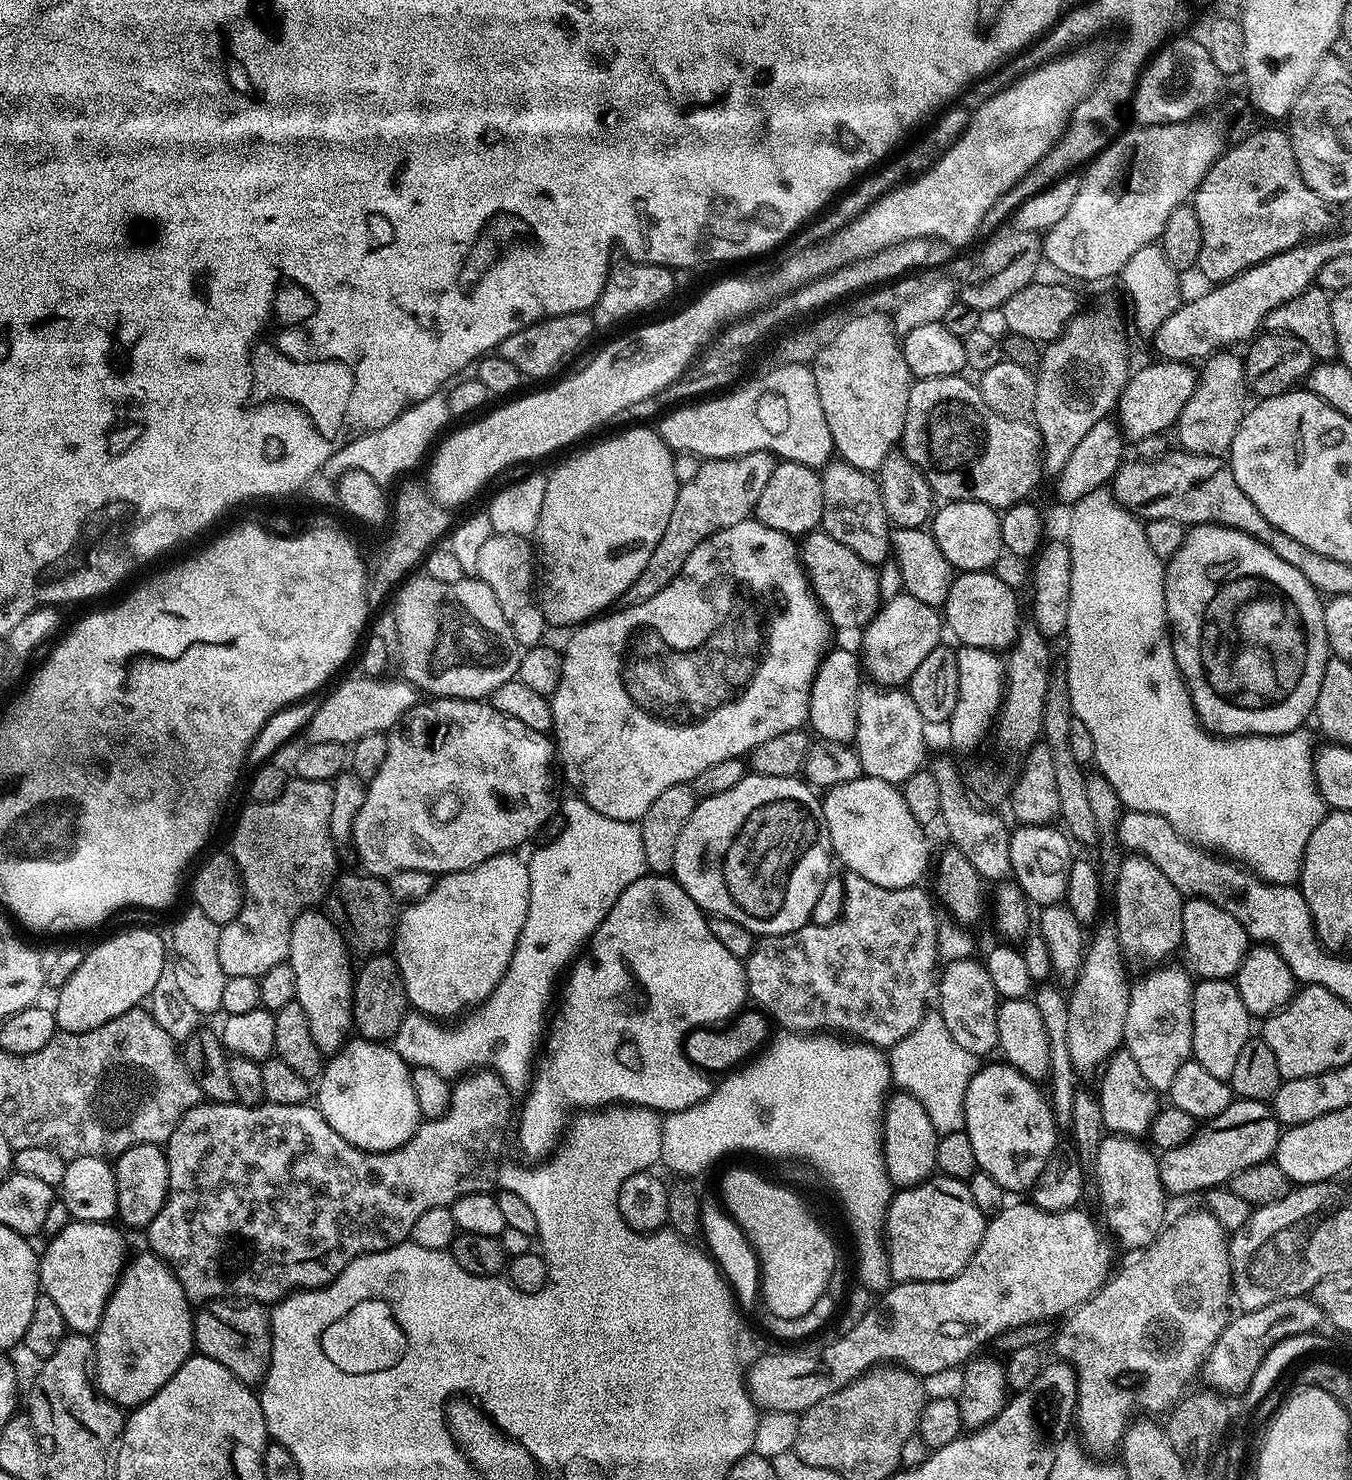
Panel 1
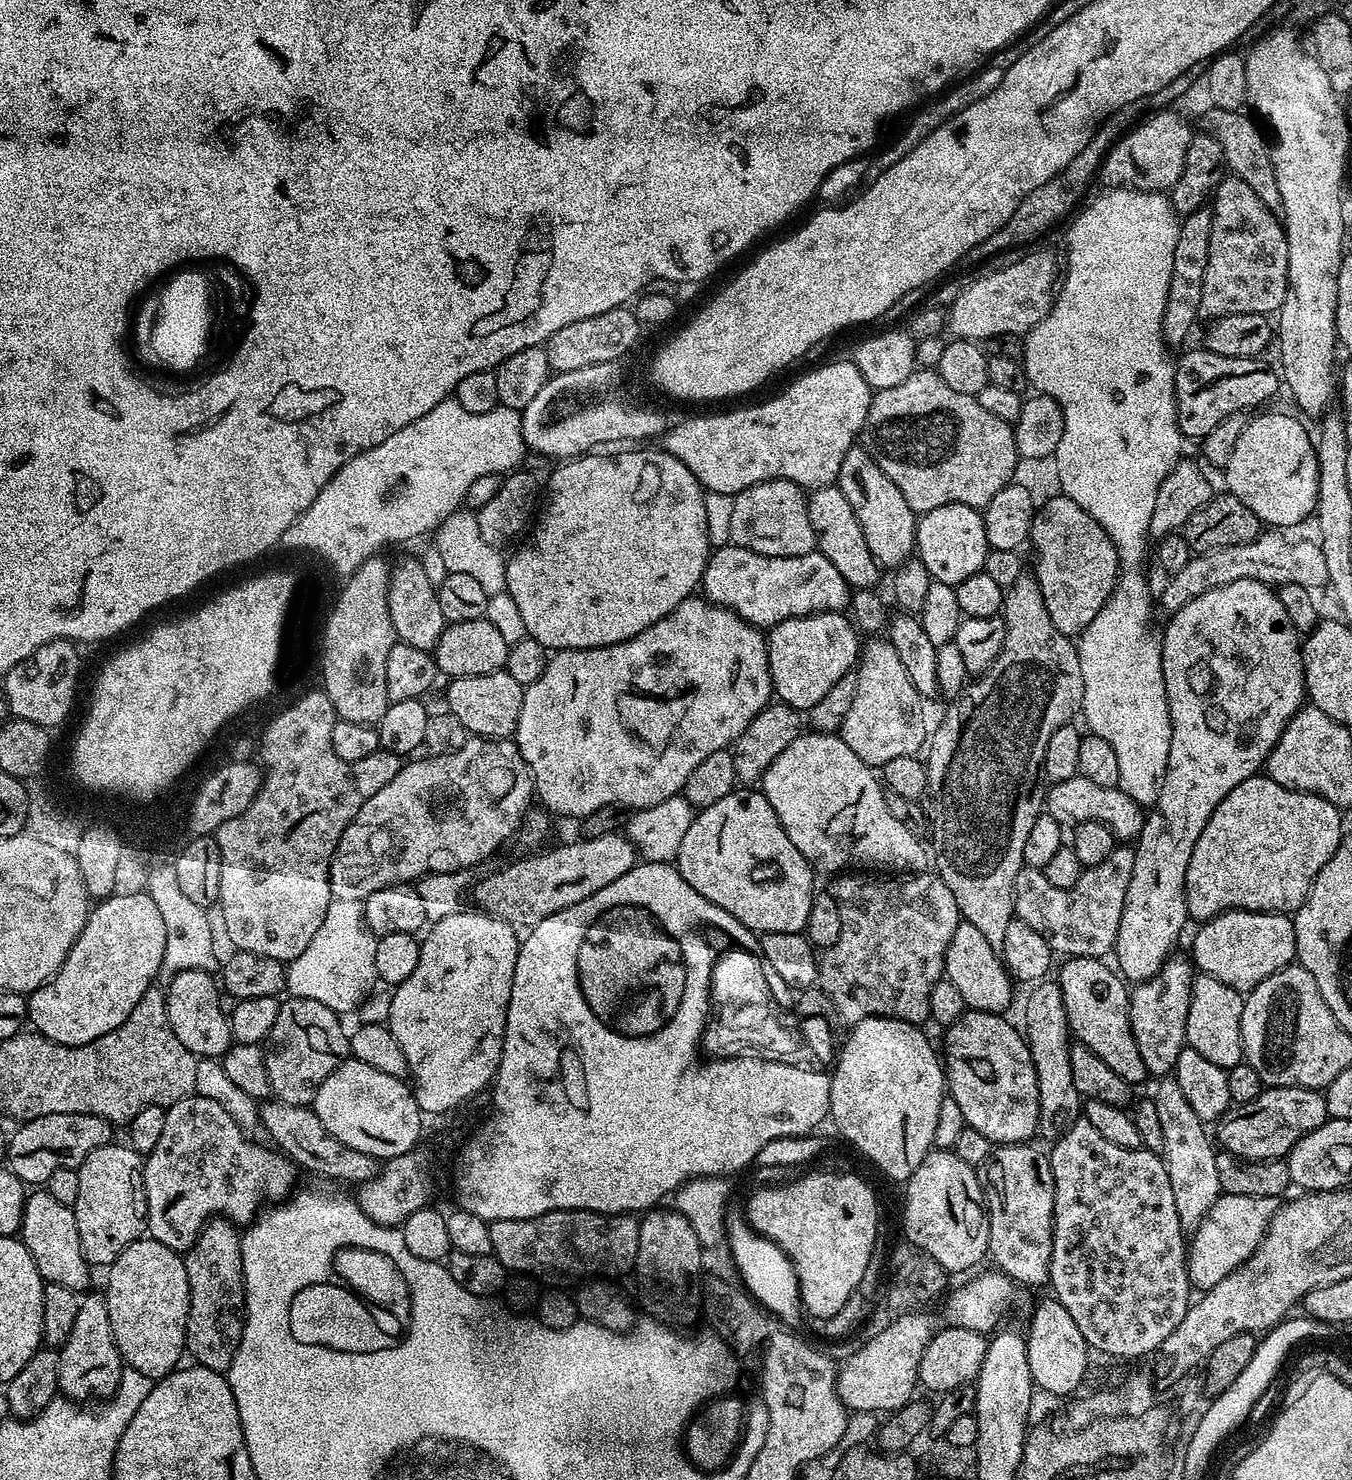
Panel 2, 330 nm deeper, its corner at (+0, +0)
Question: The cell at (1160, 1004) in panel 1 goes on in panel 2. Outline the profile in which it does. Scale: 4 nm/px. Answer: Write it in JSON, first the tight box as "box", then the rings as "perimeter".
{"box":[1154,1078,1222,1226],"perimeter":[[[1164,1078],[1157,1084],[1160,1085],[1156,1088],[1154,1101],[1157,1106],[1159,1125],[1162,1126],[1164,1143],[1162,1159],[1166,1166],[1166,1174],[1170,1174],[1170,1186],[1174,1189],[1174,1206],[1178,1206],[1181,1225],[1192,1226],[1203,1221],[1210,1206],[1214,1206],[1214,1202],[1222,1194],[1216,1165],[1217,1149],[1210,1139],[1210,1132],[1204,1129],[1207,1128],[1205,1121],[1200,1120],[1198,1114],[1194,1114],[1182,1090],[1178,1090],[1176,1079]]]}

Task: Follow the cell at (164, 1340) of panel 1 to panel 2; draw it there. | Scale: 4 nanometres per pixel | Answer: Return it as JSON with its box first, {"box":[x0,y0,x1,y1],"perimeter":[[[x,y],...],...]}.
{"box":[102,1238,190,1382],"perimeter":[[[141,1238],[126,1246],[116,1261],[107,1265],[106,1272],[108,1289],[103,1289],[102,1295],[106,1310],[110,1310],[110,1330],[114,1334],[121,1361],[127,1367],[138,1370],[138,1374],[146,1374],[146,1378],[153,1382],[169,1376],[181,1363],[180,1355],[183,1357],[186,1352],[184,1335],[190,1310],[190,1282],[186,1278],[183,1255],[170,1246],[162,1246],[162,1242]]]}

